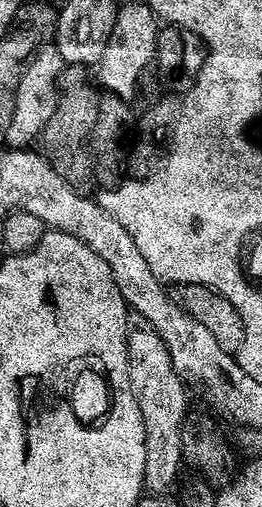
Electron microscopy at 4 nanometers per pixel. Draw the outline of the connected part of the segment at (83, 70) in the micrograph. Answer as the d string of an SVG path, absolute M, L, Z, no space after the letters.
M69 64L59 74L53 118L45 122L43 133L38 138L37 148L47 159L49 166L73 186L80 194L90 193L93 185L93 160L87 157L87 144L91 140L91 127L97 122L97 102L100 93L96 85L87 77L88 69L82 64Z

